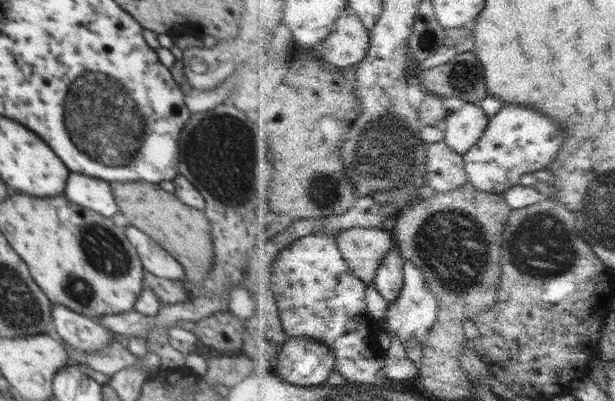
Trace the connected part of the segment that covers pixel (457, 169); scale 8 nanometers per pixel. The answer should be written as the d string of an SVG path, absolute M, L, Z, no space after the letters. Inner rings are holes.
M426 125L423 127L423 140L431 144L428 147L428 182L438 192L449 192L470 181L466 169L466 158L457 152L445 140L446 133L442 126Z

